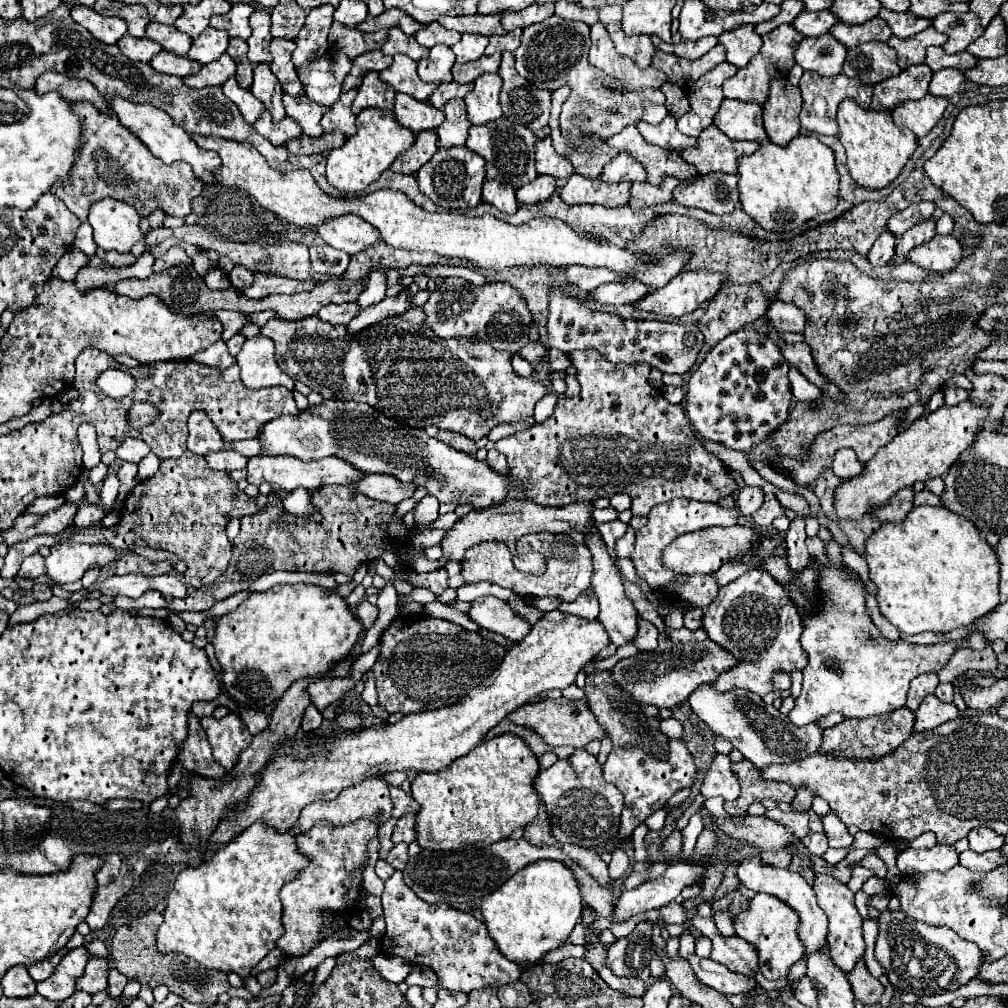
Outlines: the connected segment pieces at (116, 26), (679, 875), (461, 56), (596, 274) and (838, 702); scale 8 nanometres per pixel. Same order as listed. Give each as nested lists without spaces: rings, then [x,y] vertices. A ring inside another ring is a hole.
[[[75,5],[71,7],[71,17],[101,43],[117,43],[127,33],[127,21],[121,21],[121,17],[99,15],[91,7]]]
[[[679,861],[677,865],[669,867],[659,879],[647,881],[627,893],[623,893],[617,899],[613,917],[609,917],[611,923],[625,923],[637,915],[645,915],[651,909],[659,909],[679,897],[683,887],[693,885],[701,877],[701,867],[697,867],[693,861]]]
[[[465,33],[461,37],[459,43],[455,43],[451,49],[457,57],[457,63],[471,63],[471,61],[477,61],[485,47],[487,47],[489,39],[485,35],[471,35],[471,33]]]
[[[579,265],[567,267],[565,277],[567,277],[569,285],[573,285],[577,291],[583,291],[583,293],[589,293],[591,289],[595,289],[601,283],[621,281],[623,279],[619,273],[613,273],[613,271],[605,269],[605,267],[593,269],[593,267],[579,267]]]
[[[825,543],[827,555],[831,559],[831,567],[821,567],[821,579],[819,587],[823,591],[821,595],[821,613],[805,619],[805,629],[801,635],[801,645],[809,653],[809,663],[803,669],[803,691],[795,699],[795,707],[789,713],[789,719],[793,725],[803,727],[809,723],[815,723],[819,717],[829,715],[831,711],[841,711],[845,717],[871,717],[877,713],[891,713],[905,705],[905,697],[909,691],[909,683],[913,677],[921,673],[939,673],[943,665],[951,659],[951,655],[961,647],[971,649],[985,649],[985,639],[981,633],[973,633],[967,639],[947,641],[947,643],[935,643],[935,645],[915,645],[907,641],[887,641],[881,637],[881,633],[871,623],[867,611],[865,611],[865,597],[861,583],[847,581],[843,571],[837,571],[835,567],[841,563],[841,551],[835,543]]]

